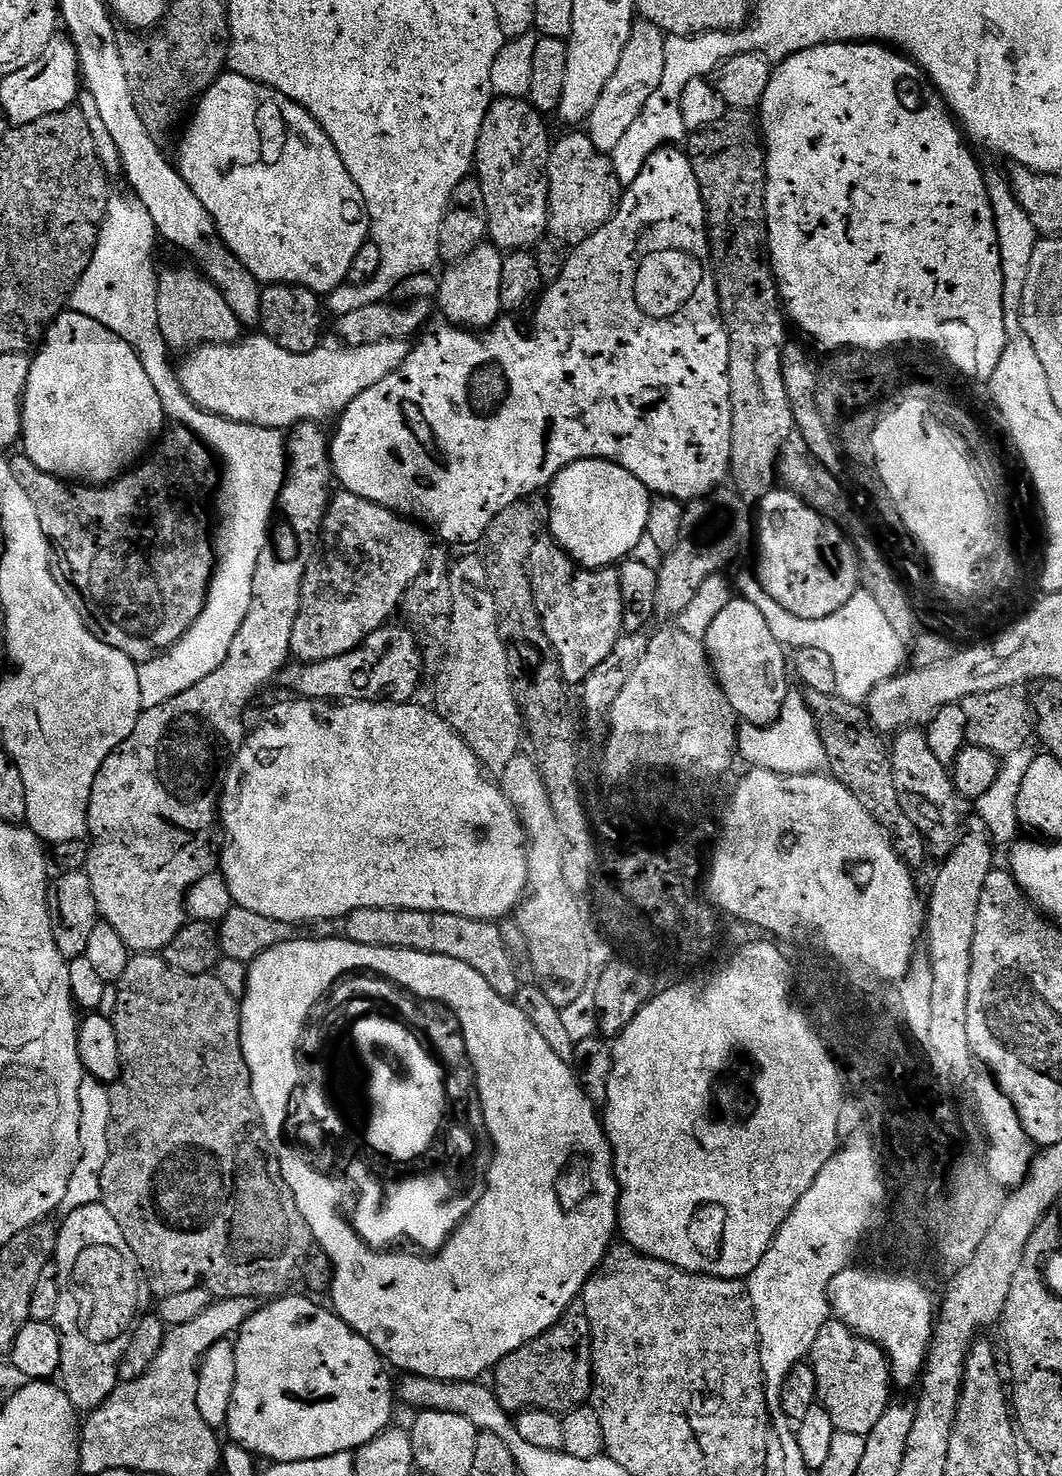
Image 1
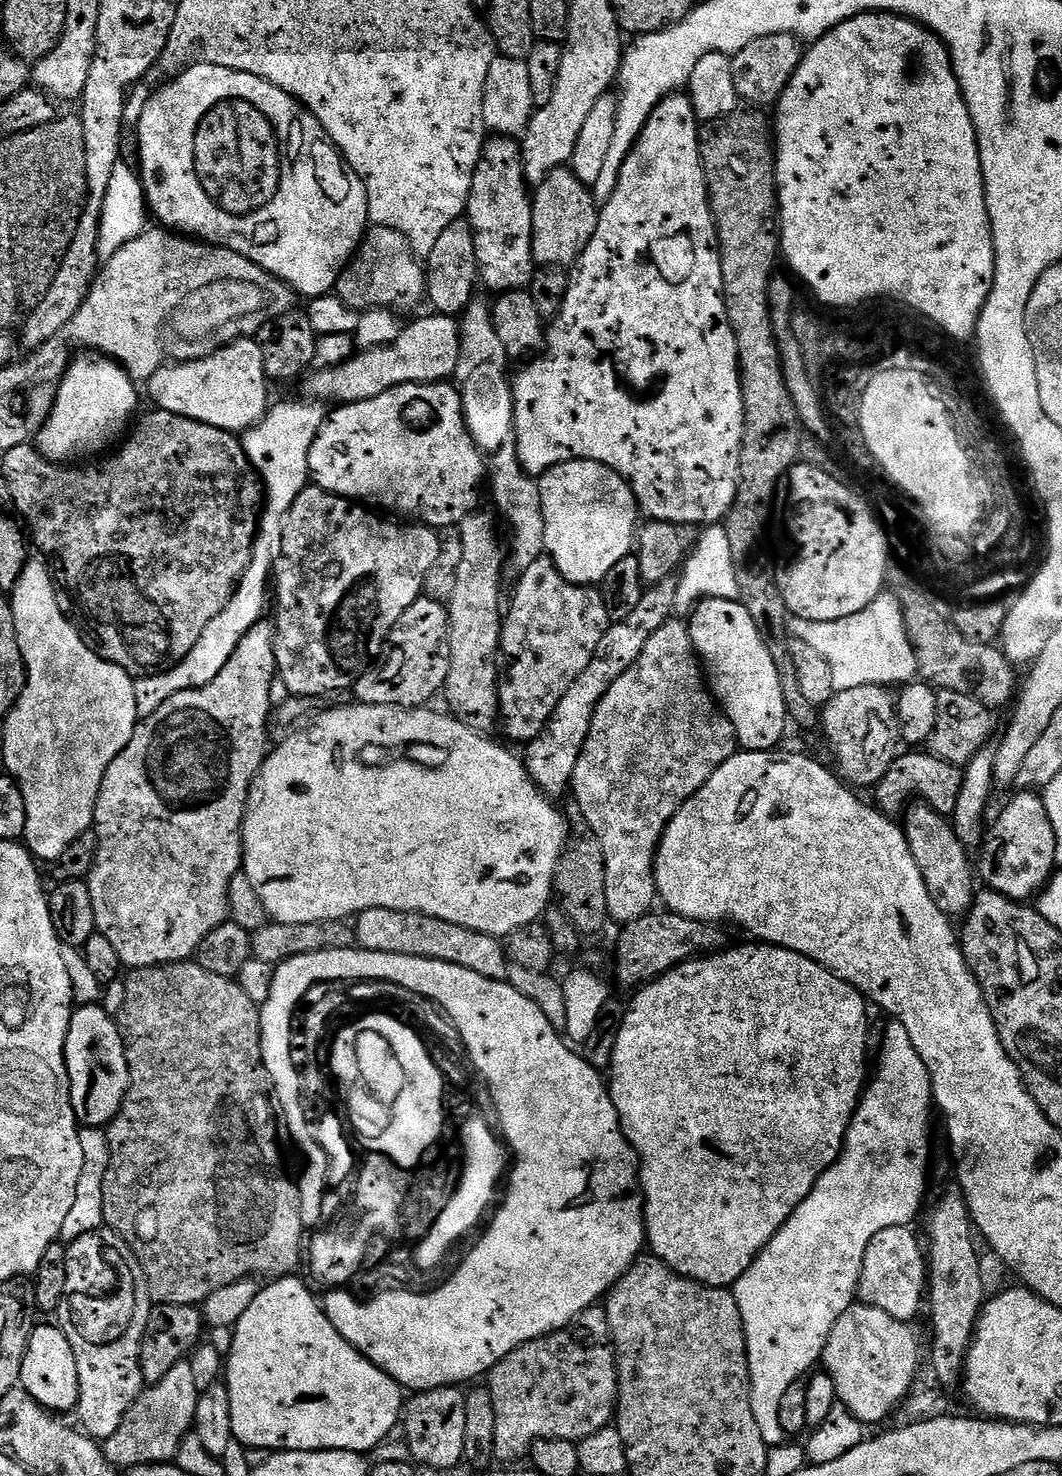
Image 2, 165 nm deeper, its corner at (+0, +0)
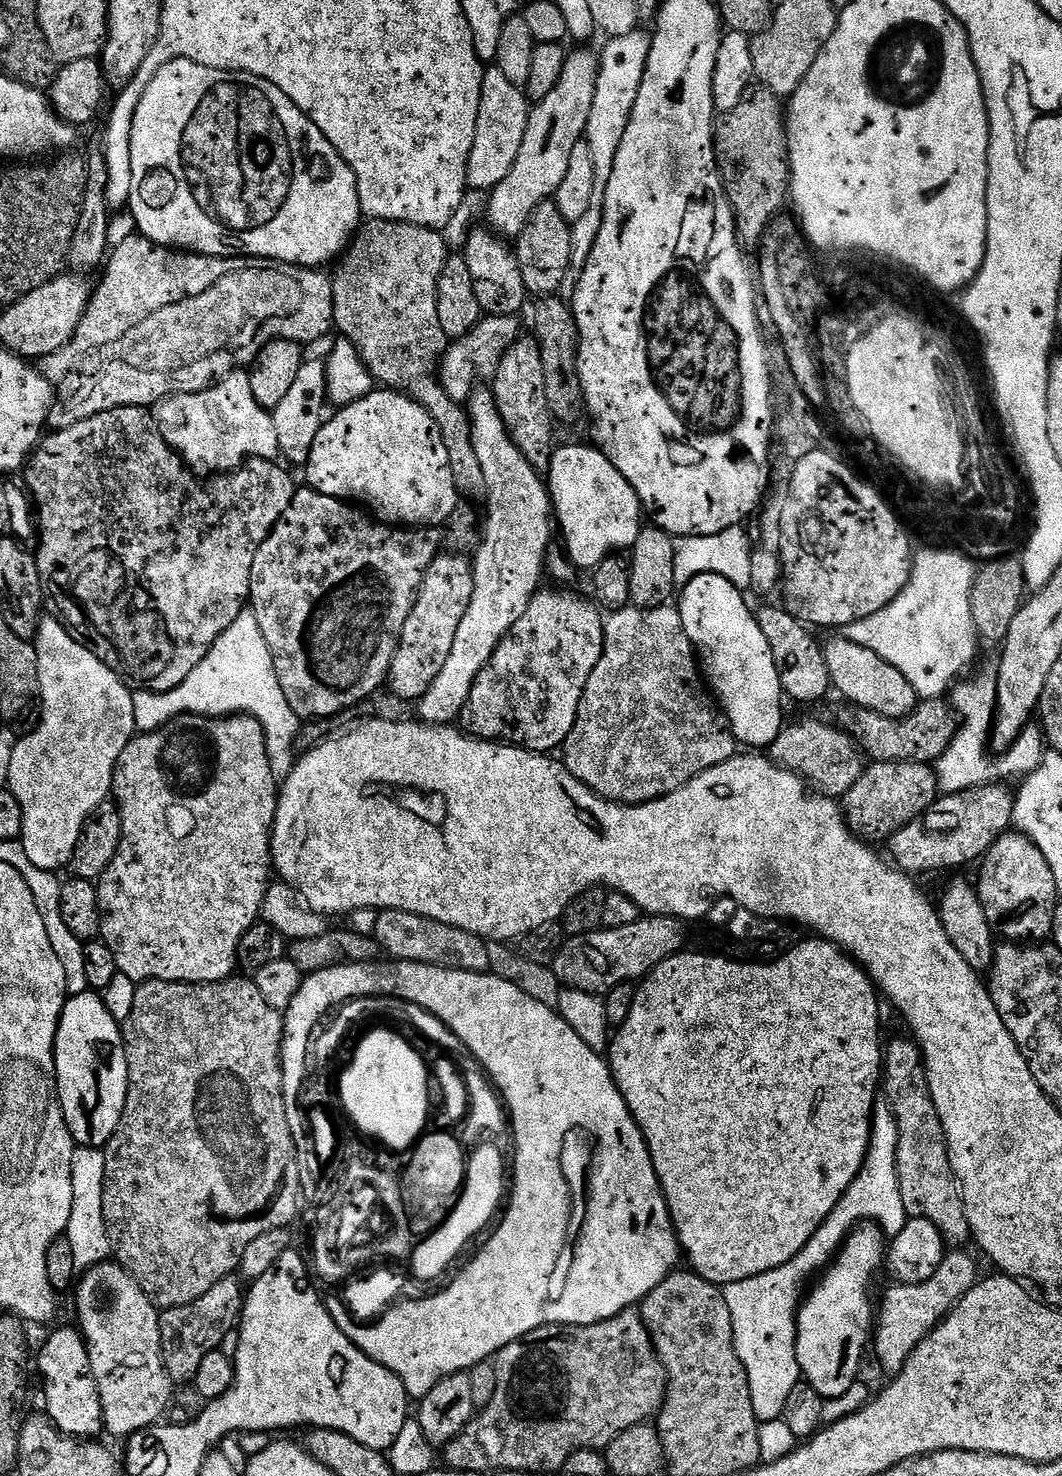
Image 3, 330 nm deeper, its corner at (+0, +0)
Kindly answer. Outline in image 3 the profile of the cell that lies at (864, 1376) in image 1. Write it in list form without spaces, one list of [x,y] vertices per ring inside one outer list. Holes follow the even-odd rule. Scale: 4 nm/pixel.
[[[952,1250],[938,1266],[934,1278],[926,1278],[921,1284],[891,1285],[892,1289],[878,1304],[878,1319],[874,1324],[874,1348],[882,1367],[888,1374],[895,1374],[906,1366],[914,1350],[930,1335],[956,1306],[956,1304],[978,1283],[976,1264],[967,1256],[967,1251]]]

